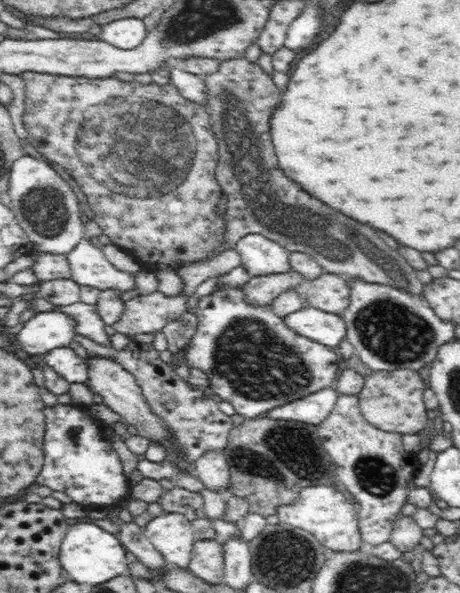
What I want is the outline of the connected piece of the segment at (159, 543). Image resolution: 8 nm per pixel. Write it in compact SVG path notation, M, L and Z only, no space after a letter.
M158 515L145 525L143 532L169 565L189 567L196 539L192 523L185 515Z

